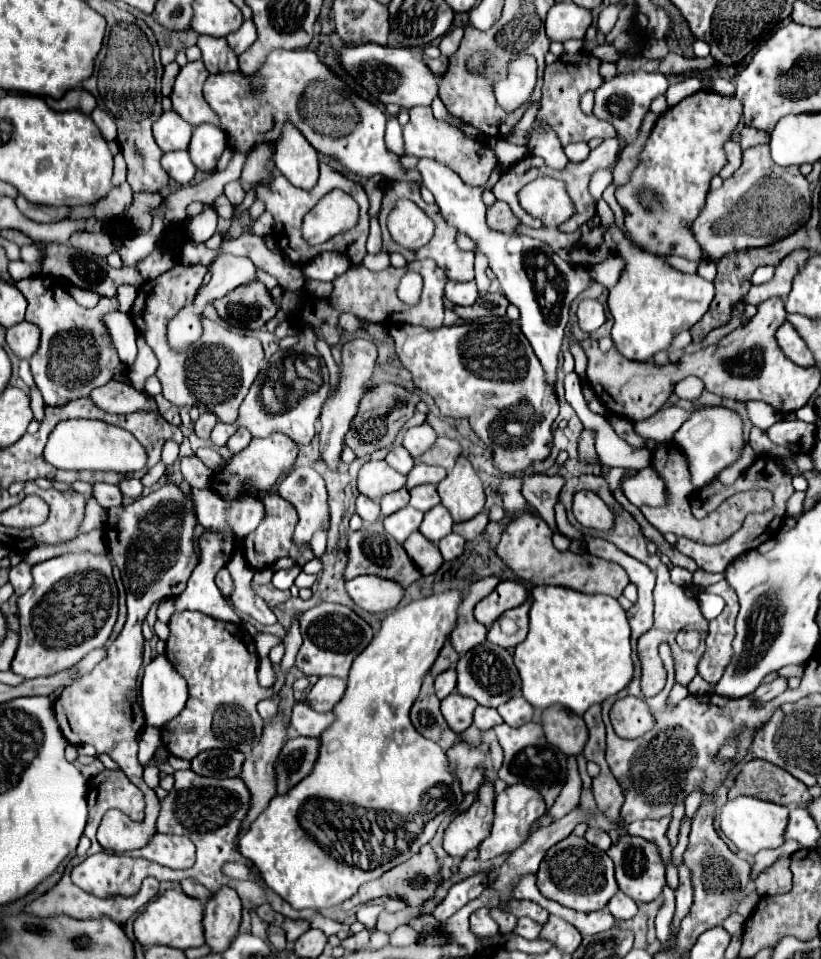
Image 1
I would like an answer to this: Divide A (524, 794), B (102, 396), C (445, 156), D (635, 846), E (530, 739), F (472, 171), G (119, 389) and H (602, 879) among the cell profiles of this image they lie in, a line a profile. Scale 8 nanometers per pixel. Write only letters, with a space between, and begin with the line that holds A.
A
B G
C F
D
E
H

